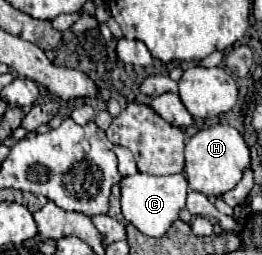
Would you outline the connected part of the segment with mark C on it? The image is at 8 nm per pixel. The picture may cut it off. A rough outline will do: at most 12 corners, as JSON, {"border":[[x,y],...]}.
{"border":[[183,175],[121,179],[123,217],[161,237],[185,207]]}

